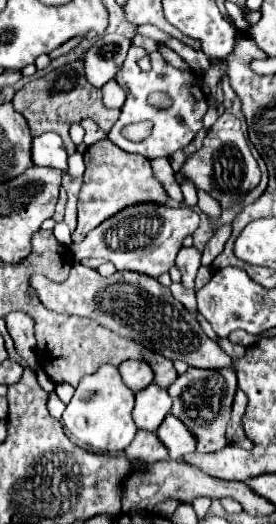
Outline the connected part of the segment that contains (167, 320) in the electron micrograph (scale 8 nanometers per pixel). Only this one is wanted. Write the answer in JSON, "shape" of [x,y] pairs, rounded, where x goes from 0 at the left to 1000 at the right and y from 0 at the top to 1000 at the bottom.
{"shape":[[[272,502],[228,540],[192,540],[156,525],[120,525],[112,544],[134,555],[149,578],[185,594],[337,609],[373,624],[417,632],[424,639],[489,647],[496,655],[620,689],[656,685],[685,700],[837,700],[837,708],[851,708],[837,681],[815,677],[801,662],[736,635],[736,628],[663,586],[663,578],[627,571],[620,555],[576,544],[569,532],[540,532],[540,525],[504,525],[489,517],[424,517],[402,529],[373,529],[330,510]]]}

